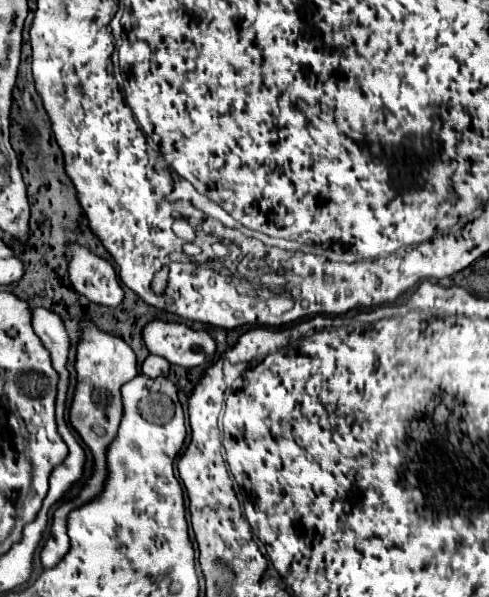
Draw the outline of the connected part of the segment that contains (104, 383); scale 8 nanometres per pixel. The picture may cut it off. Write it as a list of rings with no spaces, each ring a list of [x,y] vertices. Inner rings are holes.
[[[82,320],[80,322],[80,340],[76,344],[76,390],[74,390],[74,400],[70,406],[70,424],[76,428],[76,432],[80,434],[82,442],[90,448],[92,458],[94,458],[94,470],[90,474],[90,478],[86,480],[84,488],[78,492],[76,498],[72,498],[70,502],[64,502],[62,506],[56,508],[54,518],[52,518],[52,526],[50,526],[50,538],[46,540],[42,552],[40,552],[40,562],[44,568],[54,568],[60,558],[68,552],[68,534],[66,534],[66,518],[68,514],[90,502],[92,498],[96,498],[102,492],[104,480],[106,480],[106,448],[108,444],[116,438],[118,432],[118,424],[122,420],[122,400],[120,400],[120,386],[126,384],[128,380],[132,380],[138,370],[136,370],[136,354],[132,352],[132,348],[118,336],[112,336],[100,328],[96,328],[92,322]]]

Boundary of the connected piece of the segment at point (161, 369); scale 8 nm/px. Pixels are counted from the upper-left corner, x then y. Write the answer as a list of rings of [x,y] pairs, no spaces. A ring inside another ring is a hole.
[[[148,356],[144,362],[142,362],[142,374],[146,374],[148,378],[158,378],[158,376],[168,376],[168,360],[160,358],[160,356]]]

